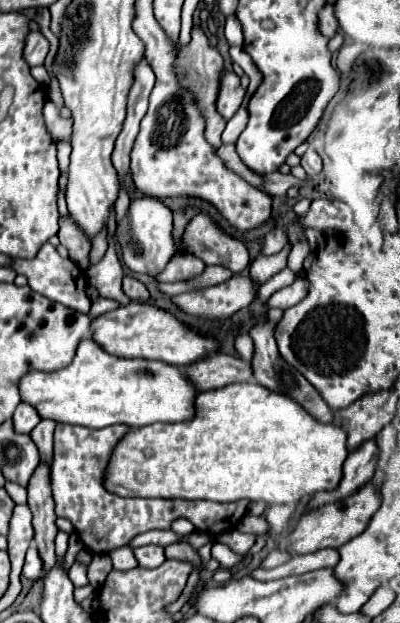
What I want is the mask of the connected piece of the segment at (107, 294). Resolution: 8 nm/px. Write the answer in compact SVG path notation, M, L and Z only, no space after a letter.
M113 208L109 217L107 231L108 249L103 260L87 270L89 284L99 290L99 296L119 302L119 306L127 306L131 302L129 296L123 292L123 266L119 262L117 244L115 244L114 233L116 229L116 212Z

